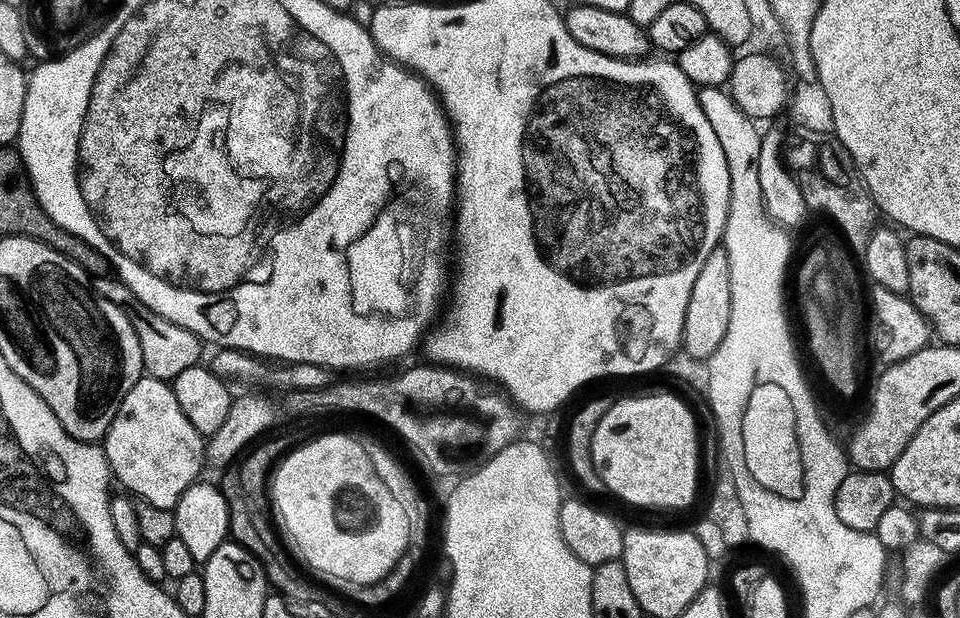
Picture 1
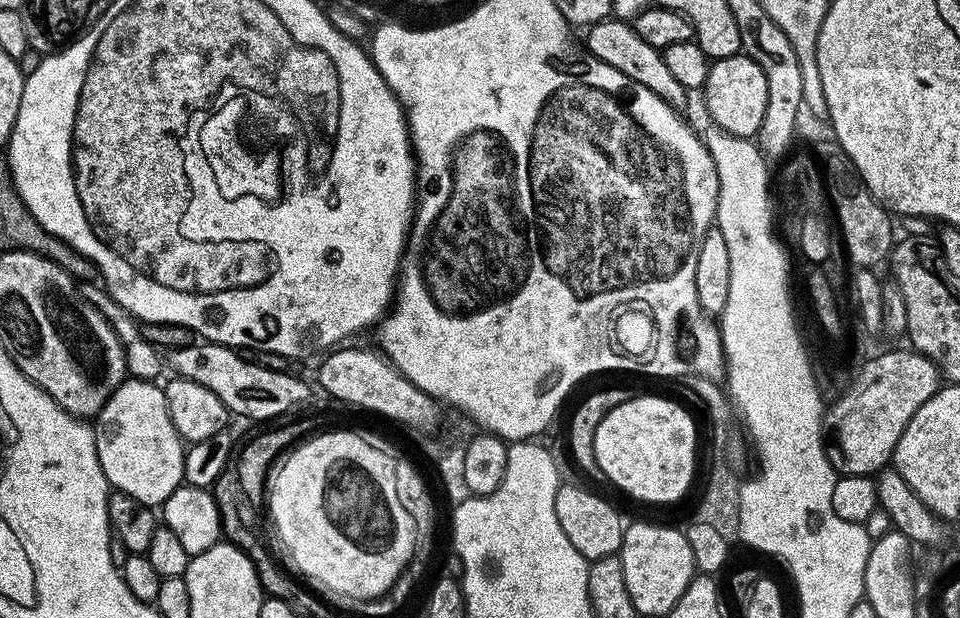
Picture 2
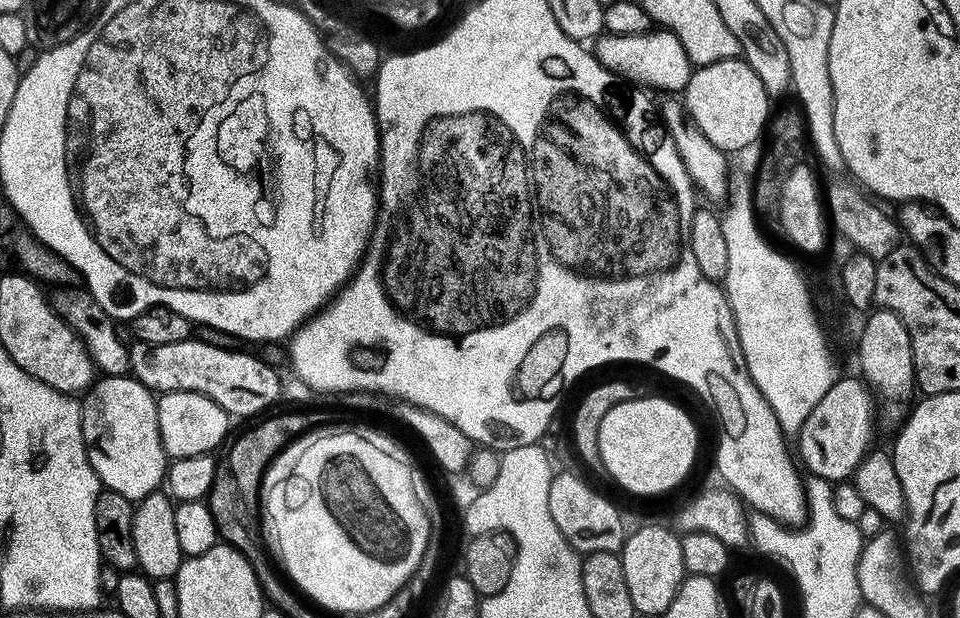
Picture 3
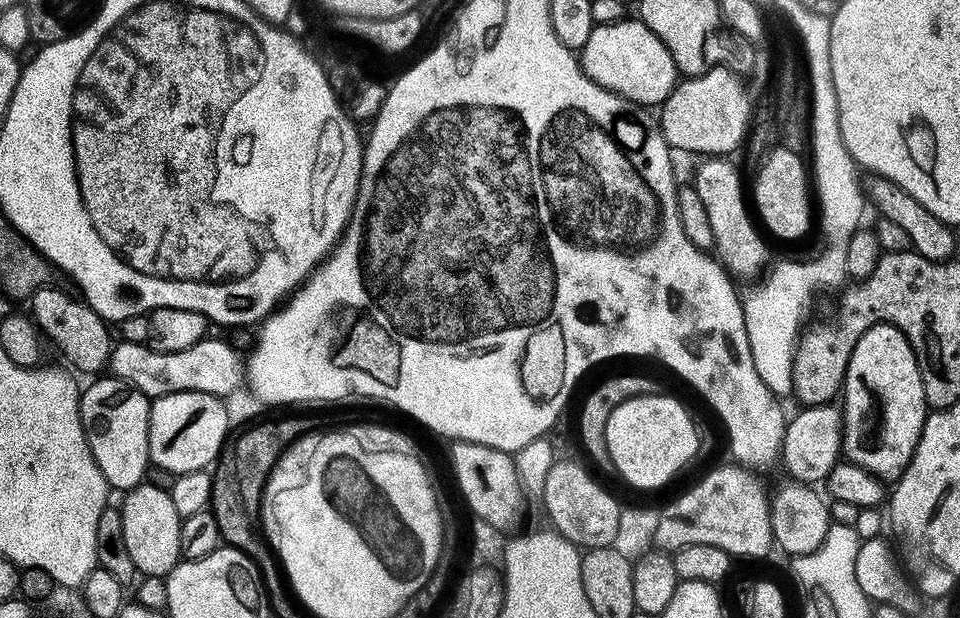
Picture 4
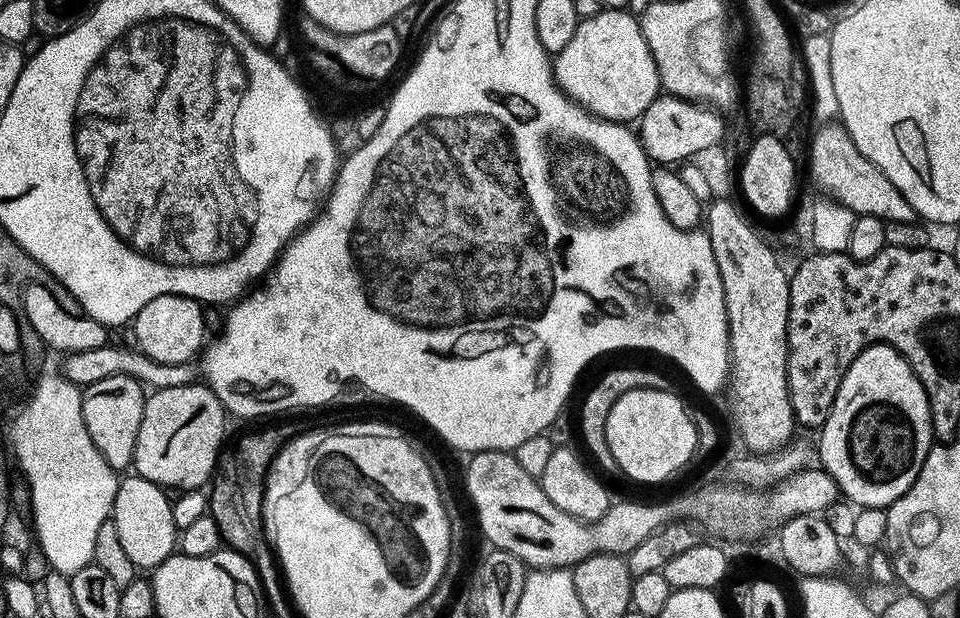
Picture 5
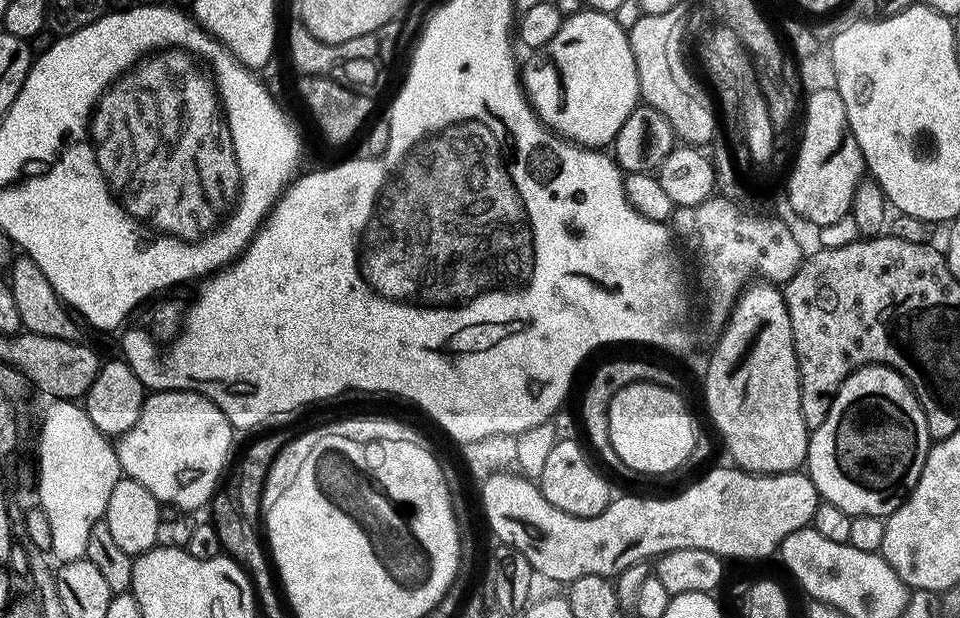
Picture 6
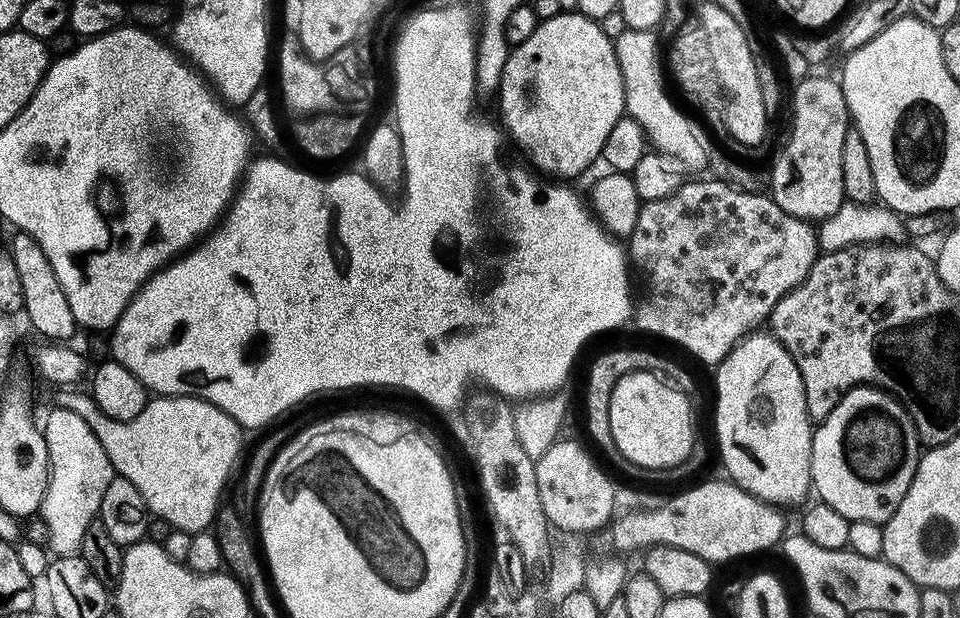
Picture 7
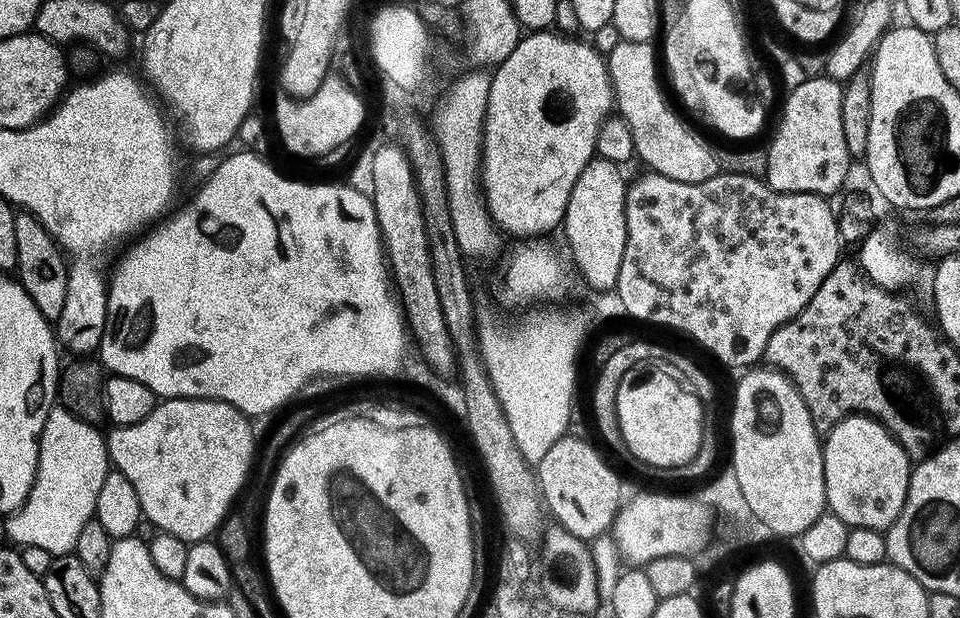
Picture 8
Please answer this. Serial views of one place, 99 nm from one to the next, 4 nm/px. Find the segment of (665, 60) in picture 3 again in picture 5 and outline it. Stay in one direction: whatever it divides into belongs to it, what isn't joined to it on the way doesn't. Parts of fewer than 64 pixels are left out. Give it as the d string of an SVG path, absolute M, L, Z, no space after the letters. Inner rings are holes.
M605 7L593 17L581 19L566 50L555 53L557 83L573 101L594 116L617 122L636 122L661 95L660 75L646 46L640 21L624 8Z

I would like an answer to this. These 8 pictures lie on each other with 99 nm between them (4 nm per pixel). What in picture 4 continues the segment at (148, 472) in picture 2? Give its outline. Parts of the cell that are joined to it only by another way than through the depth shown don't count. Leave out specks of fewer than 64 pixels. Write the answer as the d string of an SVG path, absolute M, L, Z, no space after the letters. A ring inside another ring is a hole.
M96 378L89 388L80 394L80 417L90 446L90 454L102 470L109 489L129 490L138 487L150 469L148 459L148 427L150 426L149 397L137 388L115 378Z

